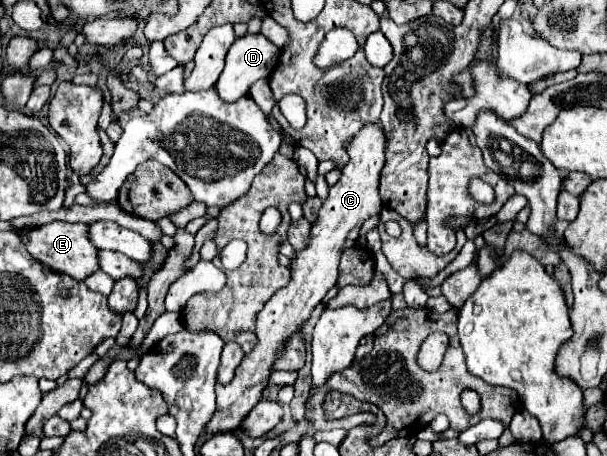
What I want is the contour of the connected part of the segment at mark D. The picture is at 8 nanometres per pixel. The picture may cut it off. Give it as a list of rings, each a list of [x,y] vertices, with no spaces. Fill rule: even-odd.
[[[247,34],[243,38],[239,38],[235,42],[235,46],[229,48],[225,70],[221,72],[221,76],[215,84],[215,90],[217,90],[219,98],[223,98],[223,102],[237,102],[241,96],[245,96],[249,92],[249,88],[255,80],[267,78],[273,72],[273,68],[277,64],[277,58],[279,58],[279,48],[275,44],[271,44],[265,36]]]

